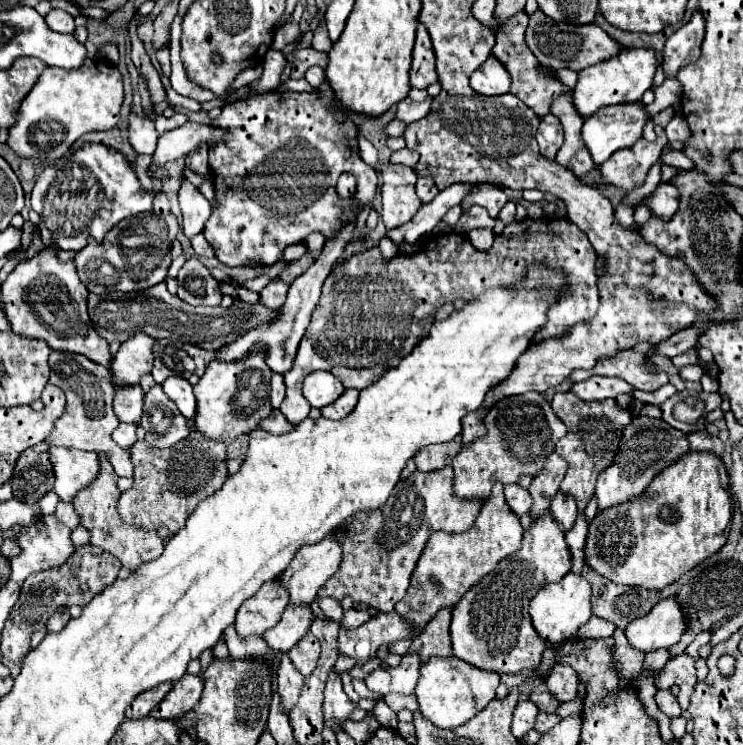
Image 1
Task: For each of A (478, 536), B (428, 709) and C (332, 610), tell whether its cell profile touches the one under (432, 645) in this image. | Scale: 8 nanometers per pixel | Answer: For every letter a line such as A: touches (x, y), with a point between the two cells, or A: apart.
A: touches (435, 615)
B: touches (436, 657)
C: apart

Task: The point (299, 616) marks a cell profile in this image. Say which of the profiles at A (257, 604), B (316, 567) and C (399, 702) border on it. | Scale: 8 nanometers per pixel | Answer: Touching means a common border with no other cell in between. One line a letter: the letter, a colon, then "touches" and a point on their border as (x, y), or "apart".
A: touches (275, 623)
B: touches (298, 606)
C: apart

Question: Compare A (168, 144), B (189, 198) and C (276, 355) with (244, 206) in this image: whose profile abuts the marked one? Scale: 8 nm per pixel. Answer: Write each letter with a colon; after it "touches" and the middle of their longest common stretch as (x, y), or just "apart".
A: touches (223, 137)
B: touches (207, 220)
C: touches (341, 227)

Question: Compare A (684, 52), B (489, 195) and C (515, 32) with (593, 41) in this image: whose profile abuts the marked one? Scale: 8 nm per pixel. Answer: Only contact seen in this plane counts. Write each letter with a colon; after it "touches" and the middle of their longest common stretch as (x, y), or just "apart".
A: apart
B: apart
C: touches (528, 44)

